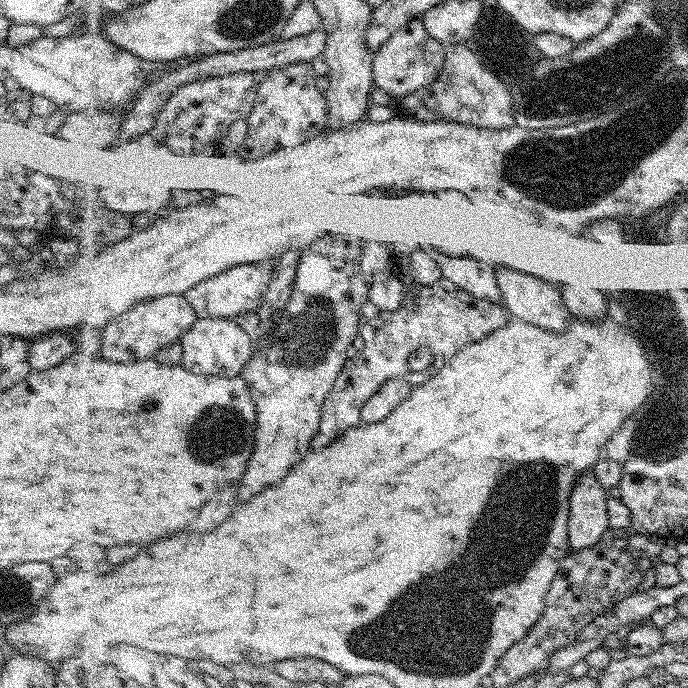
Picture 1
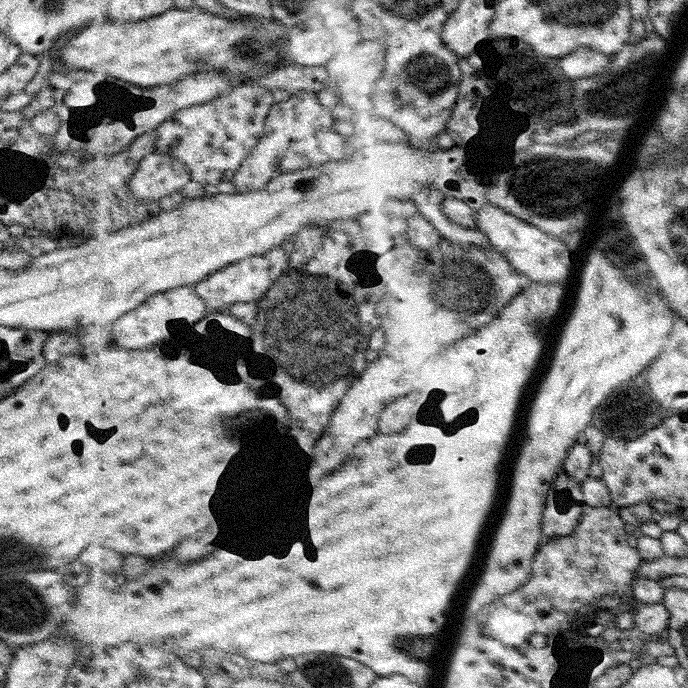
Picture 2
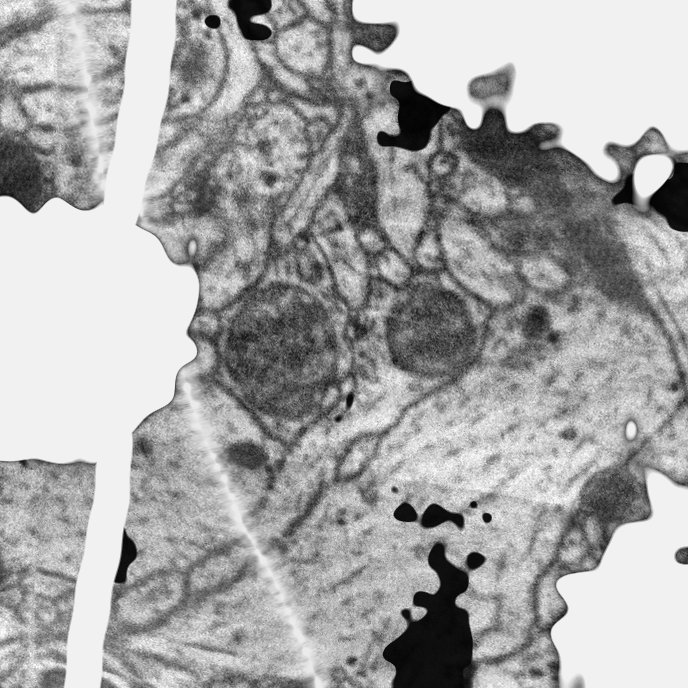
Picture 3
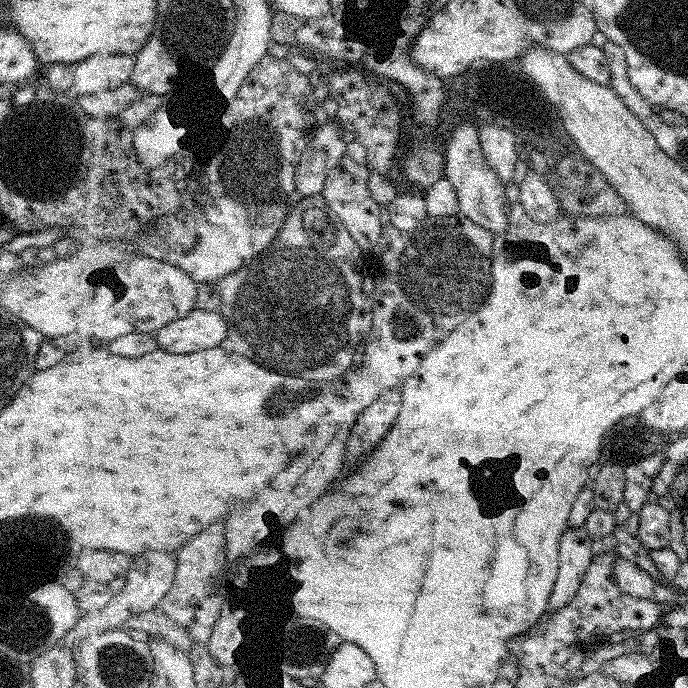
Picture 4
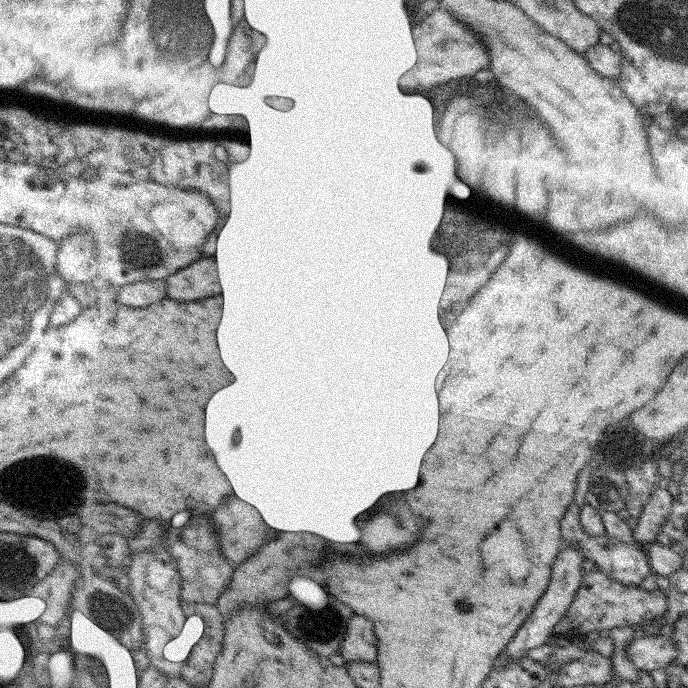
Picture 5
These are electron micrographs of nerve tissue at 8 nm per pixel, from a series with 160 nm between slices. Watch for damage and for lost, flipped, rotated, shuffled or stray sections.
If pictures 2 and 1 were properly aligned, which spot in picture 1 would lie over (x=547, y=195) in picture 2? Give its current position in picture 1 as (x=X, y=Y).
(x=533, y=177)

